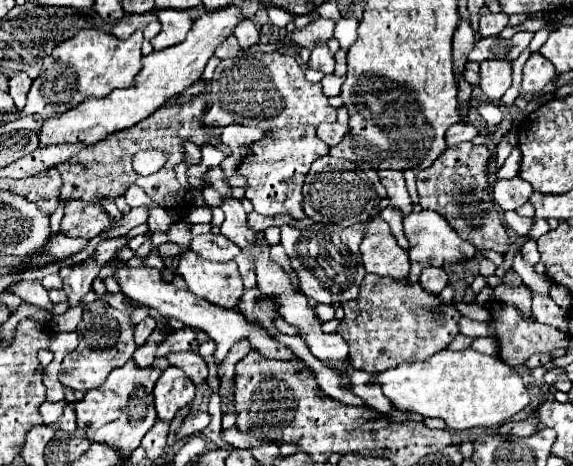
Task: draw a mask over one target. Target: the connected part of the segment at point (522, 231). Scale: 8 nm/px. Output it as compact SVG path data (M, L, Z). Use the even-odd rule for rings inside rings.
M505 211L503 217L506 226L512 228L519 237L527 237L529 235L533 219L521 217L515 211Z

